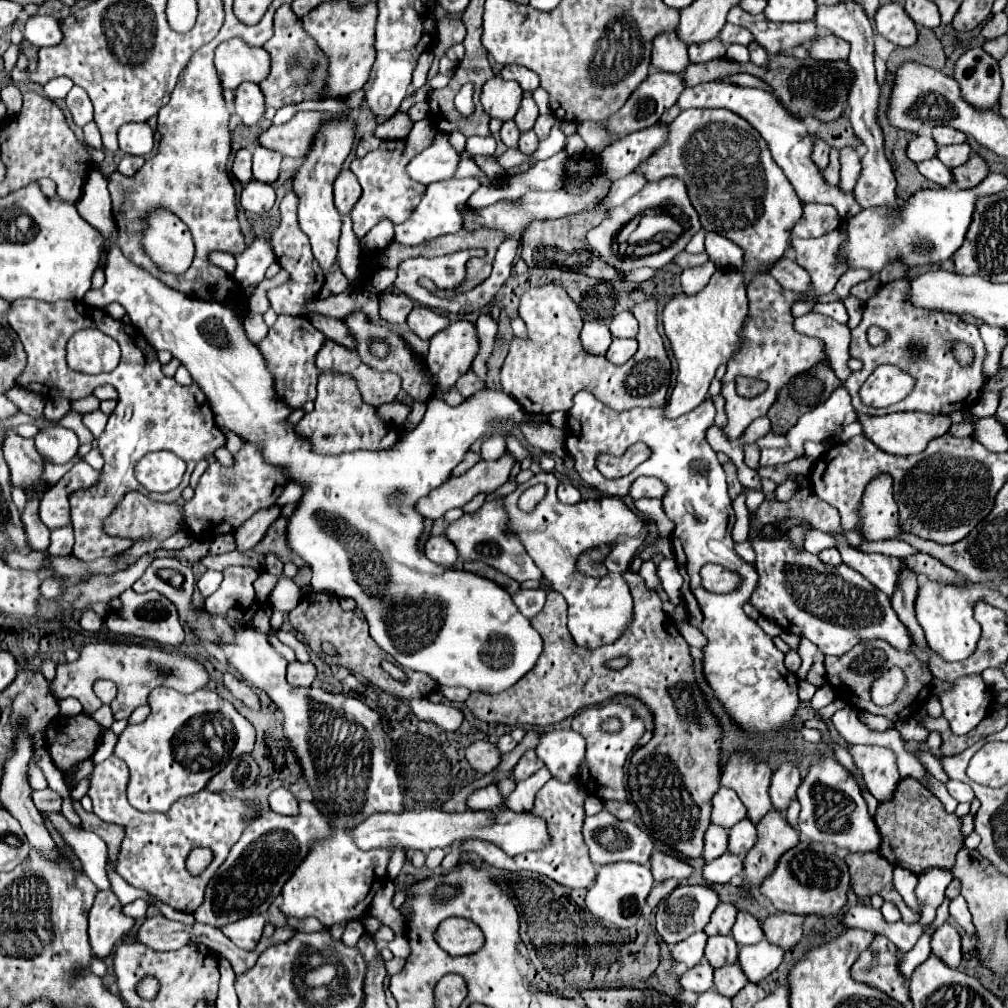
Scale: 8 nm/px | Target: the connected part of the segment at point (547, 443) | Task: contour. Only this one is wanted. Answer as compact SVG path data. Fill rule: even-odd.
M544 423L538 427L524 424L520 429L528 443L533 447L557 453L560 458L564 458L566 455L565 432L561 429L557 429L549 423Z

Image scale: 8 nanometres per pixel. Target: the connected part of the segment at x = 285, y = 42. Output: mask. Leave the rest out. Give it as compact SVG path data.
M288 3L276 9L274 35L264 43L264 49L272 59L272 67L270 75L258 85L268 107L280 109L284 105L296 105L302 101L322 101L322 95L318 95L318 91L322 91L322 83L326 83L326 55L322 55L318 43L314 43L314 39L302 31L302 21L298 15L294 15Z

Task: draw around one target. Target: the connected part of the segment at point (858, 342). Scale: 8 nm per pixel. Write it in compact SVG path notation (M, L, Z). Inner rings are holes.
M906 279L880 285L878 293L866 301L864 319L860 321L856 329L852 329L850 357L856 357L864 363L864 369L858 373L852 373L844 383L846 391L852 397L852 407L856 409L856 413L868 413L868 415L886 415L892 411L922 411L930 415L948 415L953 411L968 411L974 405L974 401L982 395L984 385L986 385L986 375L982 373L986 347L978 333L978 327L962 321L958 315L952 315L952 313L940 313L940 311L928 311L928 309L914 307L904 299L906 291L908 291ZM870 325L878 325L886 329L890 333L888 341L878 347L868 345L866 329ZM950 341L966 341L974 347L976 359L970 367L960 367L956 363L956 359L950 353ZM882 363L898 365L902 371L916 377L916 387L904 401L896 405L890 405L886 409L866 407L862 405L858 397L858 389L868 379L868 375Z

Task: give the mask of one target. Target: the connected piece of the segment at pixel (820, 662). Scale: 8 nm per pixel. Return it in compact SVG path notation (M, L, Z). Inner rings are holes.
M816 655L814 663L808 672L806 681L818 687L826 682L825 678L826 671L824 667L824 657L823 655Z

